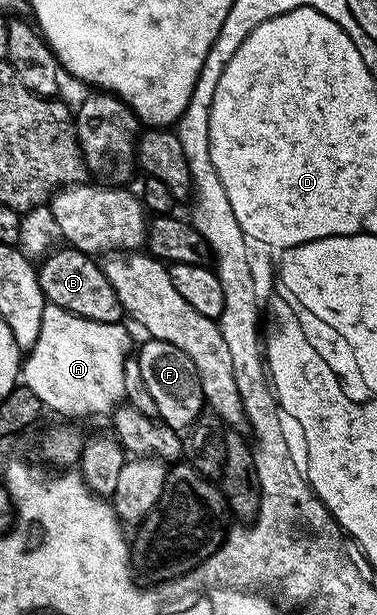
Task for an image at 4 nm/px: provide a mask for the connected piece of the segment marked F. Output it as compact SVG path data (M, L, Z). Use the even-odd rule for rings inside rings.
M145 339L138 359L142 366L142 379L146 382L146 390L150 390L150 398L154 398L156 416L168 426L183 430L188 428L205 411L204 387L200 381L198 370L178 346L165 340Z

